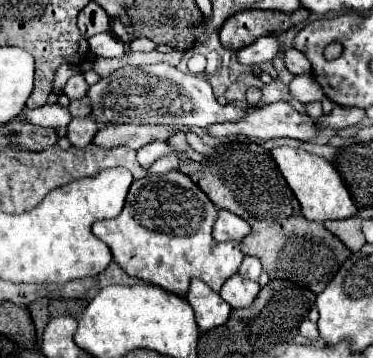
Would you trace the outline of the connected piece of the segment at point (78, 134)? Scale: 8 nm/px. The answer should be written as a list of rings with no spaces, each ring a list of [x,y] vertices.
[[[75,117],[67,127],[67,139],[73,147],[87,147],[97,131],[99,125],[93,117]]]

